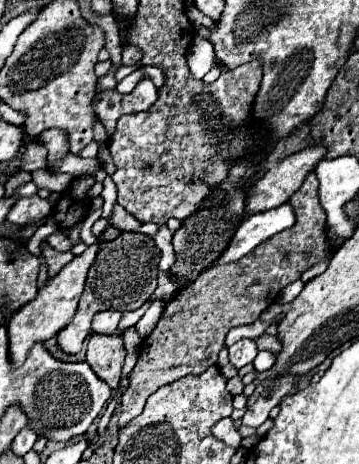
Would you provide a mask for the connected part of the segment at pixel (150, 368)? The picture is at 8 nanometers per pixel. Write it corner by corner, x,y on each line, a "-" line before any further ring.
314,171
306,175
302,187
288,203
296,215
296,223
288,231
280,231
280,235
274,235
268,243
260,243
256,251
232,265
218,265
204,271
166,305
158,325
142,341
138,361
130,373
130,385
122,393
120,429
144,411
146,399
158,387
186,375
200,375
214,365
218,351
224,347
224,337
232,327
254,323
258,315
278,299
288,283
300,279
308,267
330,255
330,247
326,245
326,213
320,207

